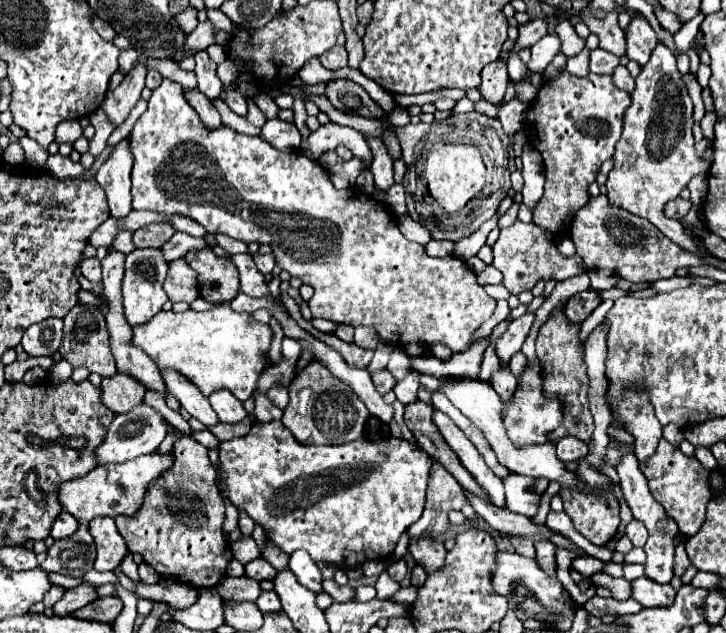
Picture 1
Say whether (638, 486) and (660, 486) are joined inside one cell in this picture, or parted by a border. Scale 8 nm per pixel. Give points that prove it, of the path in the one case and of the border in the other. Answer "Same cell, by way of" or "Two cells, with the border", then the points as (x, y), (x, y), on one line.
Two cells, with the border (641, 464), (640, 469), (646, 476), (646, 479), (648, 479), (648, 485), (650, 486), (653, 498), (676, 521), (680, 535)

